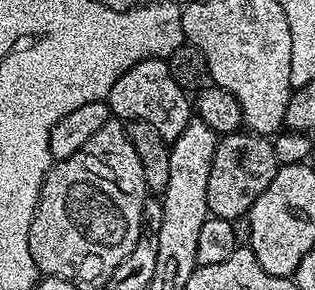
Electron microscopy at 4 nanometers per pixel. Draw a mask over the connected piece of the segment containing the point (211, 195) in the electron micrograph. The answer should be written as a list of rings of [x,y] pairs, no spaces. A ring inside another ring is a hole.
[[[251,132],[223,135],[217,141],[214,160],[210,164],[210,180],[206,180],[209,215],[229,220],[243,219],[258,196],[266,192],[277,169],[276,147],[265,135]]]

